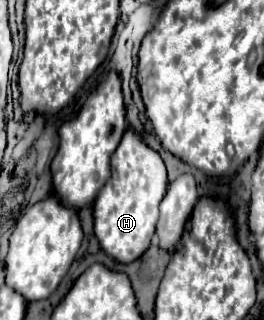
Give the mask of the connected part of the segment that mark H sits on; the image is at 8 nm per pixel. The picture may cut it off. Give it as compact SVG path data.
M126 130L120 146L112 154L112 178L100 190L94 202L94 232L102 250L122 262L130 264L138 260L150 246L156 230L158 204L166 194L166 166L156 150L146 146L134 130Z

